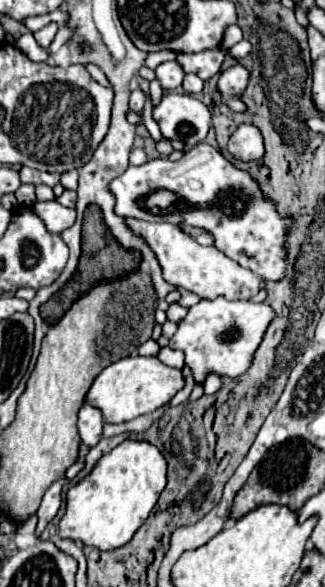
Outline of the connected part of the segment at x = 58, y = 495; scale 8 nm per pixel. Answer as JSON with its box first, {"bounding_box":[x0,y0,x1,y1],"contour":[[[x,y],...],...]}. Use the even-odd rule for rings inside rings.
{"bounding_box":[36,479,68,535],"contour":[[[60,479],[56,481],[54,485],[48,487],[48,491],[44,493],[42,497],[42,505],[38,509],[38,529],[36,529],[36,535],[40,535],[44,531],[44,527],[52,521],[52,517],[58,513],[60,505],[62,505],[62,489],[64,485],[68,485],[68,479]]]}

